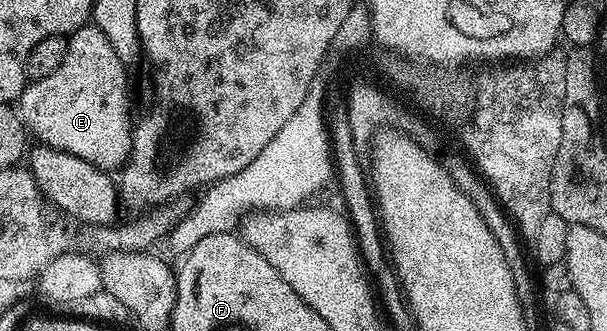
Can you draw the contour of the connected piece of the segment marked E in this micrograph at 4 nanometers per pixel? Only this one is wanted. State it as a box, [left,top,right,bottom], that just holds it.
[18,25,134,173]

